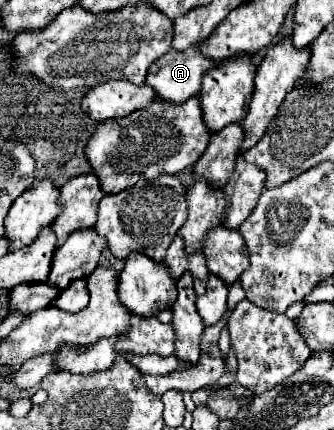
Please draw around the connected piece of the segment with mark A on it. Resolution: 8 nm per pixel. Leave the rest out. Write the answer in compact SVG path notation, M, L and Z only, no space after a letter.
M198 46L184 52L170 50L148 68L146 84L152 86L158 100L184 104L200 92L202 76L210 68L214 68L214 64L200 54Z

